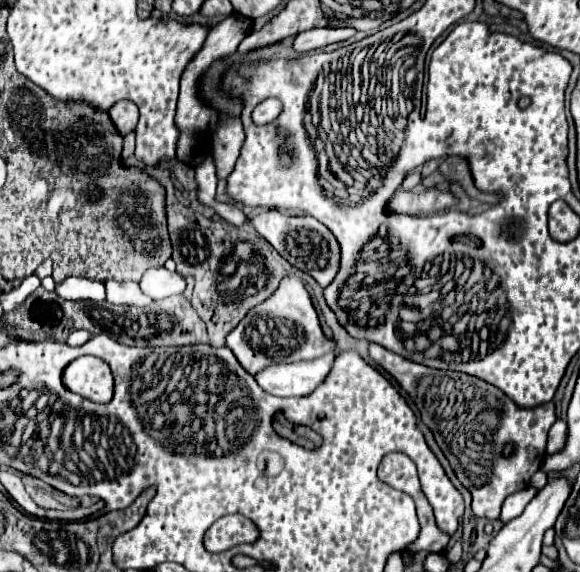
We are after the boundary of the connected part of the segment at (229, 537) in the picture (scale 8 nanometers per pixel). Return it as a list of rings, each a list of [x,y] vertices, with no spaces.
[[[231,514],[219,518],[203,538],[205,550],[211,553],[220,553],[236,545],[253,544],[259,538],[259,528],[241,514]]]

